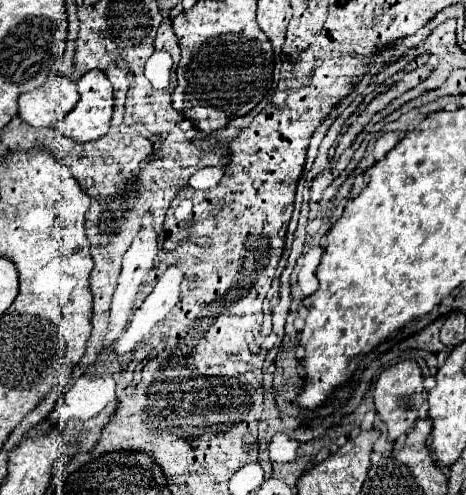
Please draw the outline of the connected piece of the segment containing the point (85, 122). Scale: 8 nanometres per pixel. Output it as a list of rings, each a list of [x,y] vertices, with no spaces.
[[[90,70],[76,86],[80,100],[56,128],[76,142],[92,142],[102,138],[110,128],[114,106],[112,84],[102,70]]]

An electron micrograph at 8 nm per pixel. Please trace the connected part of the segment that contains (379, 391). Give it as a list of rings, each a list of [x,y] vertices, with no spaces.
[[[414,360],[398,362],[380,374],[374,388],[374,404],[380,420],[388,426],[390,442],[394,442],[402,434],[408,434],[414,428],[418,420],[418,410],[424,402],[426,402],[426,390],[422,386],[422,372]]]

